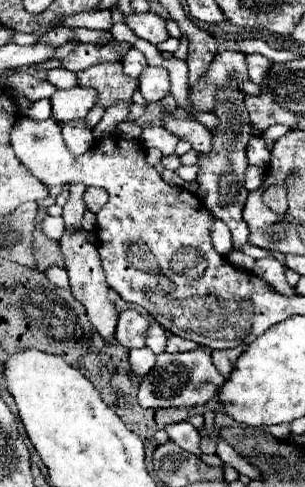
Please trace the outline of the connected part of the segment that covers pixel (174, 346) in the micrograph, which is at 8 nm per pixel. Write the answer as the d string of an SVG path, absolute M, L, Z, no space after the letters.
M172 335L172 337L168 339L166 351L168 351L168 353L178 353L178 351L190 351L190 349L198 349L198 347L200 347L200 345L194 343L194 341L186 341L186 339L178 337L178 335Z

